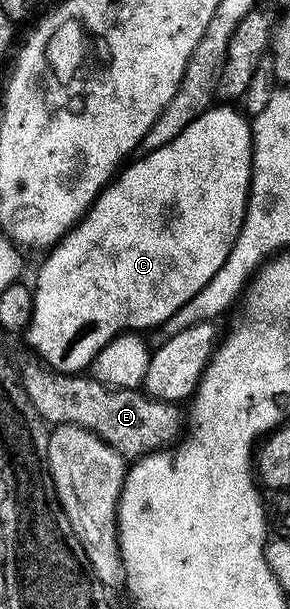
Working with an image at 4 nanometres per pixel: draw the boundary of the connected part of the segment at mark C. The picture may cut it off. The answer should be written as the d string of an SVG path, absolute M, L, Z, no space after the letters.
M228 103L213 104L212 108L198 115L198 119L194 119L194 123L190 123L190 127L183 129L170 143L157 149L149 149L143 154L145 157L137 156L131 163L125 164L111 182L100 190L87 214L51 246L47 254L49 257L41 263L40 270L36 273L32 294L32 318L26 330L28 345L37 353L33 354L48 368L69 375L83 374L98 353L110 344L117 334L131 329L136 331L152 329L155 325L170 320L175 313L177 316L183 310L184 304L194 295L198 295L198 291L202 291L202 287L206 287L210 279L214 279L218 267L226 263L238 239L238 231L242 231L248 206L248 188L252 186L252 127L249 118L239 108L237 109Z

